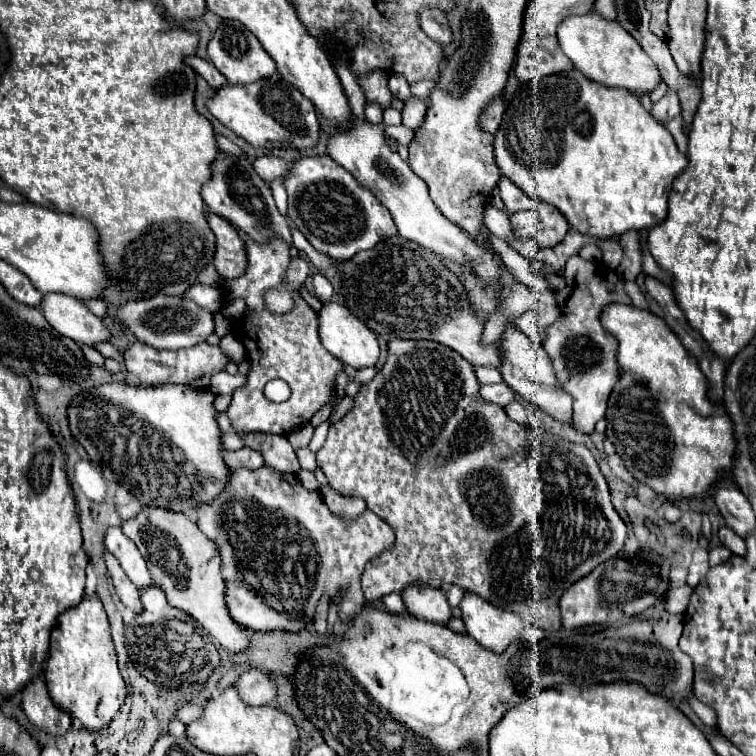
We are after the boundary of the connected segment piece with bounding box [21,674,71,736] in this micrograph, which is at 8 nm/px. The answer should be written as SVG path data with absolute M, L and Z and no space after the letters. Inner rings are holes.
M45 676L33 678L25 690L23 690L23 710L27 718L41 730L53 734L53 736L63 736L69 726L71 726L71 716L67 710L59 708L47 690Z

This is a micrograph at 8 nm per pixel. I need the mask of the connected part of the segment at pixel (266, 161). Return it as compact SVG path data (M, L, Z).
M259 156L259 158L255 158L253 166L267 184L271 184L271 180L277 176L287 176L291 170L291 162L287 162L283 158L275 158L275 156Z

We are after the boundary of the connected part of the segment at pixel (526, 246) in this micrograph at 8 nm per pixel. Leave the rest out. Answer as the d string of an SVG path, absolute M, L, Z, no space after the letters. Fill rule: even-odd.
M539 202L535 210L509 214L509 222L517 236L517 242L513 242L511 248L529 260L533 260L539 250L559 244L569 230L567 220L559 210L545 202Z

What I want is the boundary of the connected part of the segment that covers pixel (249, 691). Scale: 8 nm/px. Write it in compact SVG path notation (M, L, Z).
M251 670L237 682L239 694L247 704L273 704L277 700L277 684L263 670Z

